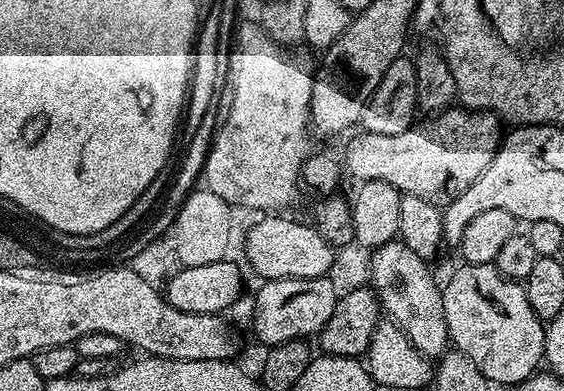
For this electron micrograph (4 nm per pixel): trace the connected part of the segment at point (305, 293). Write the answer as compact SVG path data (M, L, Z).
M329 276L312 279L276 277L263 280L254 297L254 333L263 341L263 346L310 339L321 333L340 296L340 289L330 280Z

